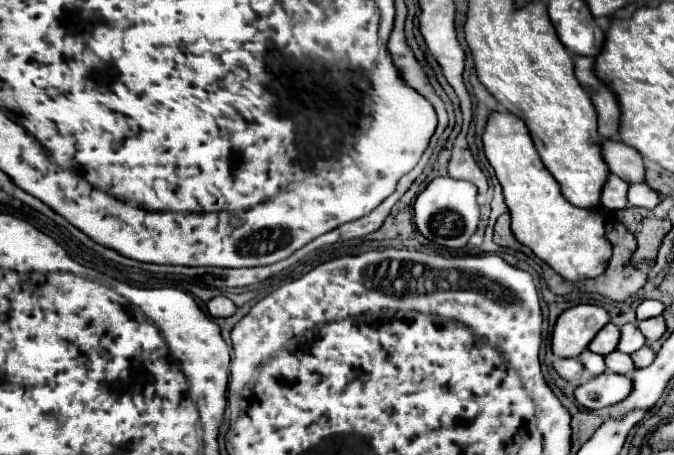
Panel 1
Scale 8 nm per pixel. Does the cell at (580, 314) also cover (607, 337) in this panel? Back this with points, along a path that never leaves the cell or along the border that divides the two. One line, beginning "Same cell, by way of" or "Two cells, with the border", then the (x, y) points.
Two cells, with the border (588, 350), (591, 341), (595, 339), (597, 333), (610, 322)

